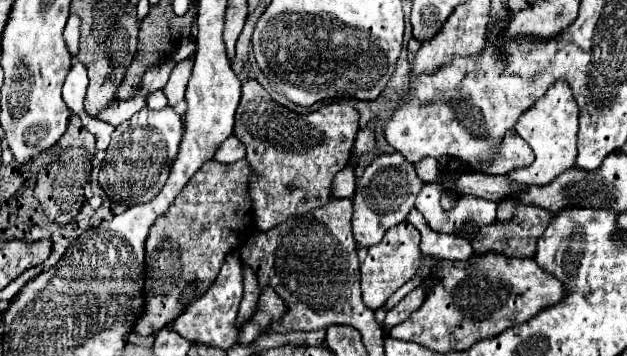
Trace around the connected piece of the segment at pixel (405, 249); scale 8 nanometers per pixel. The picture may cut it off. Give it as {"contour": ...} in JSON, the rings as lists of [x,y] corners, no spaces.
{"contour":[[[404,221],[404,223],[388,229],[388,233],[384,235],[384,239],[378,245],[368,247],[366,261],[360,267],[360,285],[362,285],[364,305],[370,309],[382,307],[382,303],[394,291],[398,291],[404,283],[408,283],[410,279],[416,277],[416,273],[420,271],[420,263],[424,259],[426,257],[420,251],[420,233],[412,223]]]}

